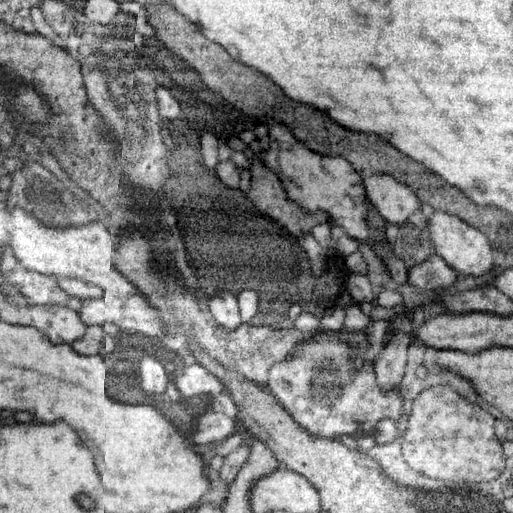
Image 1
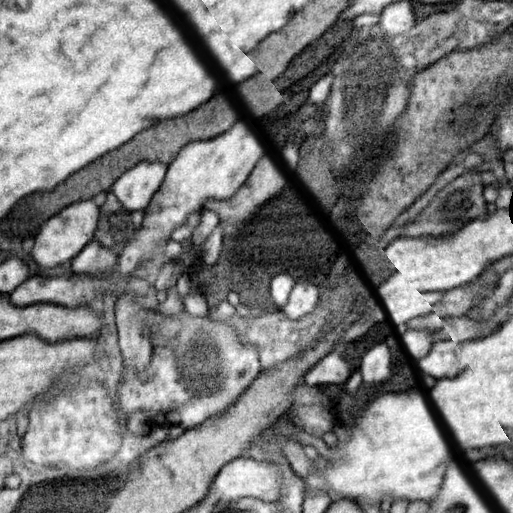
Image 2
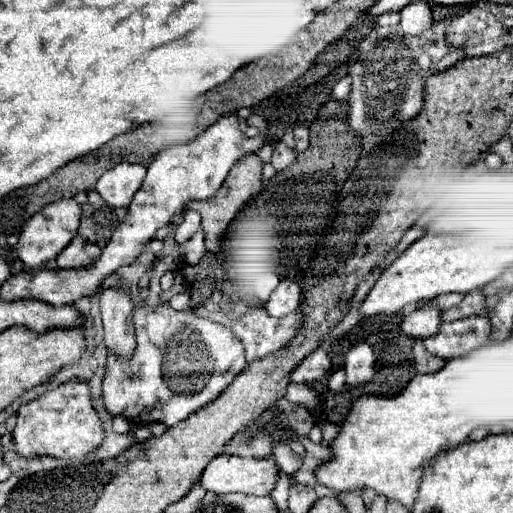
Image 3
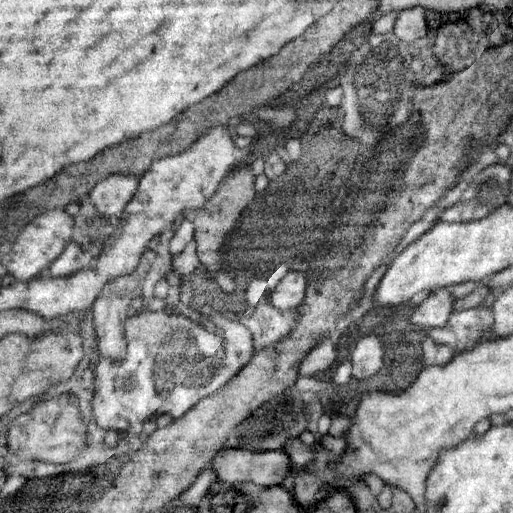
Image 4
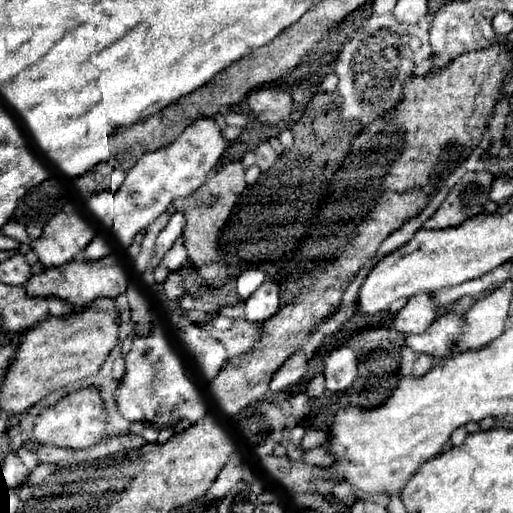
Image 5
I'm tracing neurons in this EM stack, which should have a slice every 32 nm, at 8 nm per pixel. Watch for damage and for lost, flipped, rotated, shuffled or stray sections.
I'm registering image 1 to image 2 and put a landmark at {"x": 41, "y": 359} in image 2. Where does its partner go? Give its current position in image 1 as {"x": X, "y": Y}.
{"x": 482, "y": 368}

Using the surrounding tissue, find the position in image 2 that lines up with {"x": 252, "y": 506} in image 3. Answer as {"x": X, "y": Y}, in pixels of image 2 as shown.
{"x": 267, "y": 510}

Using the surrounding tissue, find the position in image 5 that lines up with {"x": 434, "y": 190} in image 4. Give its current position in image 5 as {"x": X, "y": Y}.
{"x": 411, "y": 198}

